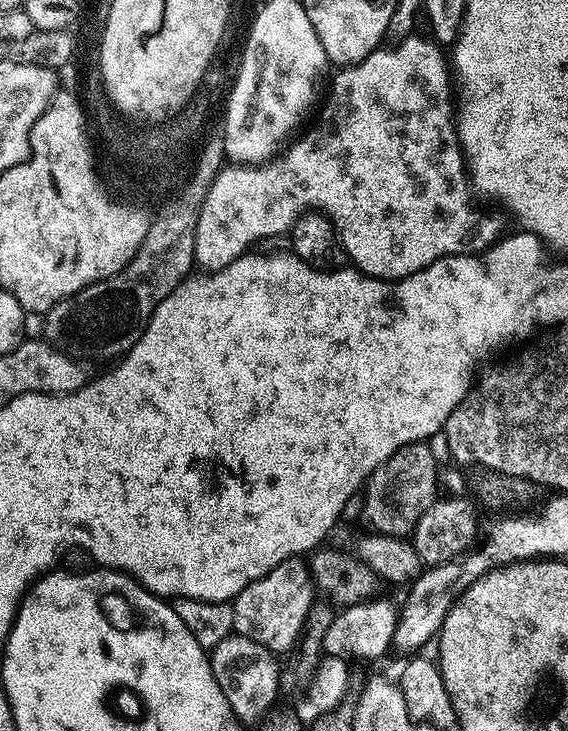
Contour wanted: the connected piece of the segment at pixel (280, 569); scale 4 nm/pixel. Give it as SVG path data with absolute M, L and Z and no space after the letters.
M293 558L278 562L274 570L250 582L250 586L246 586L246 590L242 590L231 601L235 635L245 640L253 640L273 654L287 653L298 638L313 603L313 582L305 561Z

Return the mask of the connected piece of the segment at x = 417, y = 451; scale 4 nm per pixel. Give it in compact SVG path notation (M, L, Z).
M424 442L402 446L369 476L363 489L364 516L377 533L407 537L416 529L418 518L438 499L438 463L428 446Z

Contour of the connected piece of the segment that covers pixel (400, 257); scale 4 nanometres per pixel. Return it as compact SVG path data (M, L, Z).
M413 34L406 39L393 43L393 48L381 46L376 51L371 52L364 60L356 64L349 64L341 67L336 77L331 77L330 87L327 89L328 101L324 104L324 109L320 112L320 117L316 120L316 125L309 130L308 136L301 138L297 144L289 143L283 149L282 154L277 154L271 160L264 161L263 164L237 164L221 168L214 178L210 190L206 194L206 202L202 202L202 210L198 214L198 226L196 227L196 237L194 238L194 250L196 251L195 263L200 264L205 273L211 274L222 271L230 262L234 262L238 257L245 255L249 251L251 244L256 244L259 240L268 240L271 236L280 236L289 231L296 223L299 216L311 213L315 210L319 215L327 217L331 221L333 229L338 233L338 244L349 256L351 263L363 275L373 276L376 280L401 280L426 266L430 266L435 260L441 260L443 256L466 256L469 254L483 253L484 249L491 248L497 240L501 239L505 231L504 224L496 216L491 216L488 212L479 212L476 204L472 201L473 185L470 183L469 170L466 167L466 160L462 155L460 138L457 135L458 120L452 116L452 76L450 64L444 61L441 45L436 40L427 35Z

